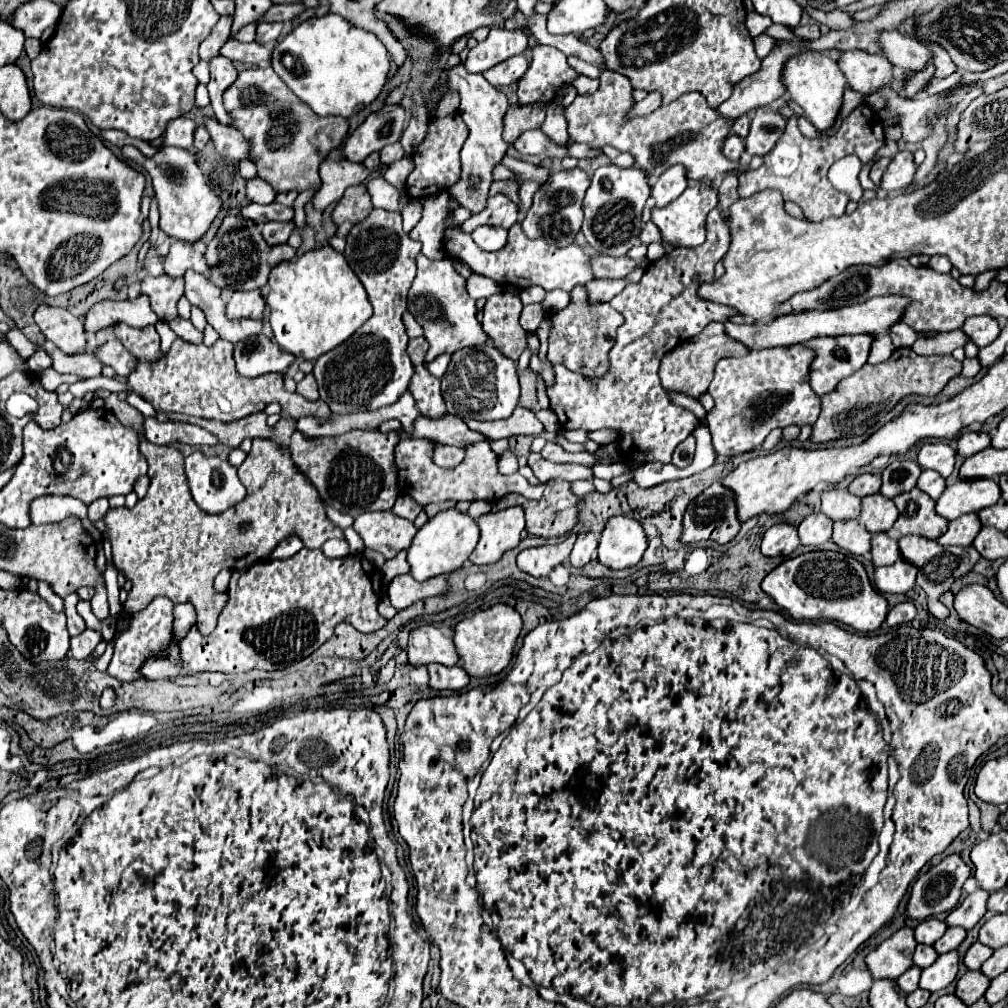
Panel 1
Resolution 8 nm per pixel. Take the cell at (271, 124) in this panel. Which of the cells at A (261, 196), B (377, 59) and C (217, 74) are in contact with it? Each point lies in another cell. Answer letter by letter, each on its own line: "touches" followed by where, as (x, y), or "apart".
A: touches (270, 183)
B: touches (303, 100)
C: touches (223, 103)

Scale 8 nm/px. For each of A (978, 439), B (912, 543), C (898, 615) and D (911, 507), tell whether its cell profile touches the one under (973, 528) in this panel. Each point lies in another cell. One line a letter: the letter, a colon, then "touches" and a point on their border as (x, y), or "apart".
A: apart
B: touches (952, 545)
C: apart
D: touches (945, 531)

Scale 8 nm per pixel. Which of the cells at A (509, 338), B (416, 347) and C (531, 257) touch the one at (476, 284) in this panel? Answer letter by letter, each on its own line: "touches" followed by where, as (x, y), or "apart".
A: touches (495, 294)
B: apart
C: touches (490, 278)

